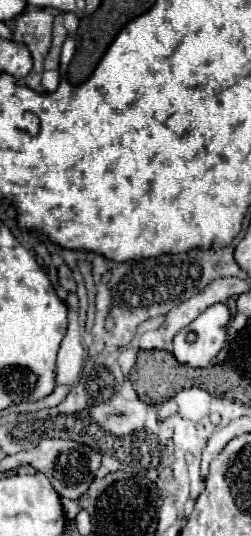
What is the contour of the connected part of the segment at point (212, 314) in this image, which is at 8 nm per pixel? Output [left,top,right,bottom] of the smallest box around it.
[173,304,229,368]

